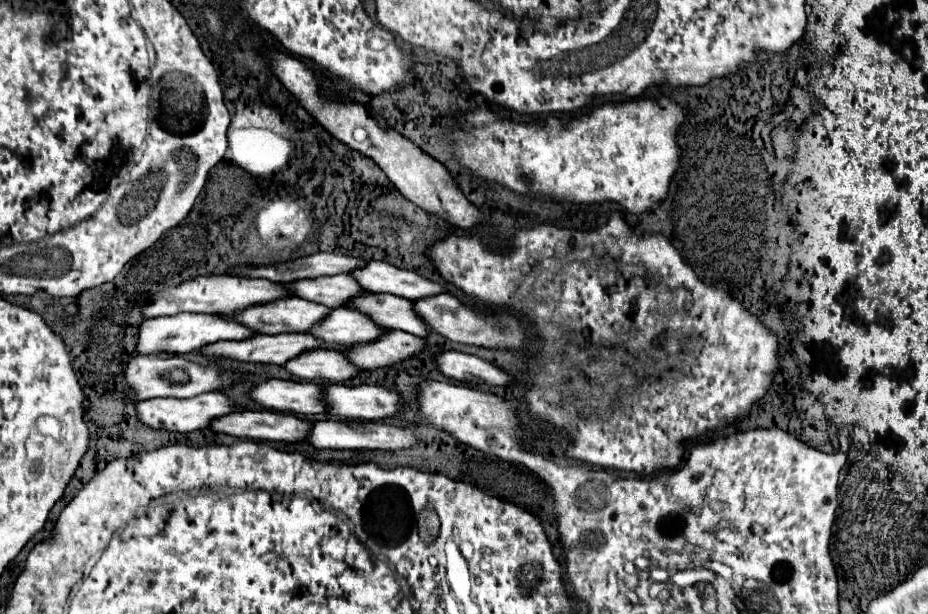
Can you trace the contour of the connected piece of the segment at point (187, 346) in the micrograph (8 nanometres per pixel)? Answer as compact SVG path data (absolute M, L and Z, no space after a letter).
M175 314L175 316L159 316L149 318L141 324L139 336L137 336L137 352L139 354L159 354L159 352L171 352L171 354L187 354L195 352L201 346L215 344L221 340L247 340L255 336L253 328L245 324L237 324L235 320L225 320L219 316L209 314Z

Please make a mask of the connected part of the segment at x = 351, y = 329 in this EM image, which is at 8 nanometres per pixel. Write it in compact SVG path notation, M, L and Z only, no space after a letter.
M339 308L329 314L327 320L311 328L311 334L323 342L339 342L339 344L367 344L369 340L377 340L385 328L373 322L369 316Z

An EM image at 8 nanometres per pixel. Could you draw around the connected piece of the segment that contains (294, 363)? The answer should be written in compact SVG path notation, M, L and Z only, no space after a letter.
M331 350L303 352L297 358L283 364L283 368L287 368L291 374L301 376L305 380L331 382L331 384L349 382L351 378L355 378L363 372L363 370L355 368L355 364L349 364L349 360L345 360L345 356L341 356L339 352L331 352Z

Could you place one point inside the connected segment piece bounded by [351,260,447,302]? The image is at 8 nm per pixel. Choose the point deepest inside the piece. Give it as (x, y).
(377, 276)

